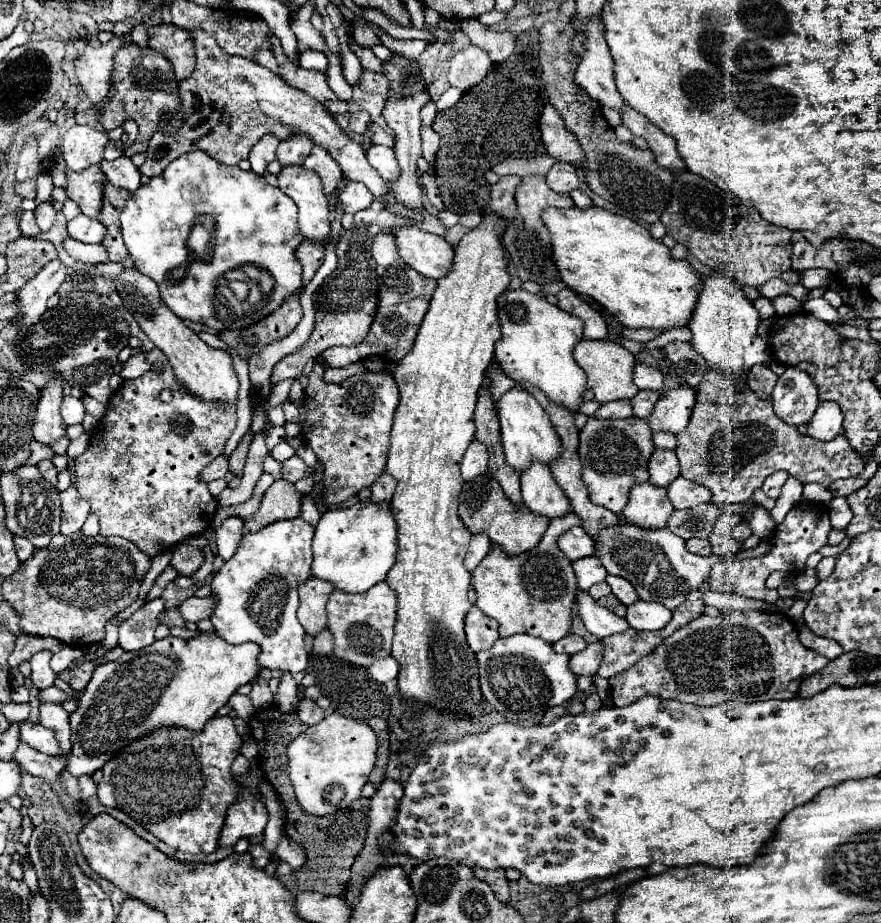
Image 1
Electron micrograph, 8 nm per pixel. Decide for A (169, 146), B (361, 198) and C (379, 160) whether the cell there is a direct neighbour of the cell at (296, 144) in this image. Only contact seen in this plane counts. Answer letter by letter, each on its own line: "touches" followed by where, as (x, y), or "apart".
A: touches (300, 133)
B: apart
C: apart

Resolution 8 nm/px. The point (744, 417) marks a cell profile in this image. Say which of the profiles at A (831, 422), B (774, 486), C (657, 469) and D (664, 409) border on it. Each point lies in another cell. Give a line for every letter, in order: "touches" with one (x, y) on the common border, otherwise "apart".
A: touches (824, 441)
B: touches (774, 473)
C: touches (678, 461)
D: touches (691, 412)

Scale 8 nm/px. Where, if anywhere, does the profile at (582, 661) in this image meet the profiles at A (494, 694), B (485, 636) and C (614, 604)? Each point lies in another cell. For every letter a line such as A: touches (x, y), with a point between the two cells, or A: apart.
A: touches (571, 668)
B: apart
C: apart

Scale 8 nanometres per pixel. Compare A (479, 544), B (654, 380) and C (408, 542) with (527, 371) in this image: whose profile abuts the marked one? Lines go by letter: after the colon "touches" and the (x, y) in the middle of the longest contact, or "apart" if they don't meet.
A: apart
B: apart
C: touches (498, 322)

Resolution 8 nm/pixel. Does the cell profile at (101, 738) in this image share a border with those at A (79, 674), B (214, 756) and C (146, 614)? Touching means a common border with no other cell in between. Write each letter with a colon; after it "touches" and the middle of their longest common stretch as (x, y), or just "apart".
A: touches (88, 681)
B: touches (155, 729)
C: touches (141, 648)

